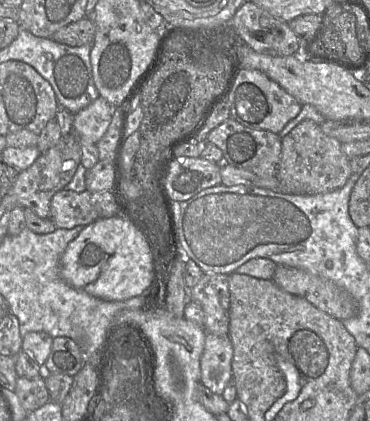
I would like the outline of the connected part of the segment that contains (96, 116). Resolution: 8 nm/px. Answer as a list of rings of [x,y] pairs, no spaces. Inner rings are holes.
[[[99,97],[73,116],[73,131],[79,139],[97,144],[106,133],[116,107]]]

